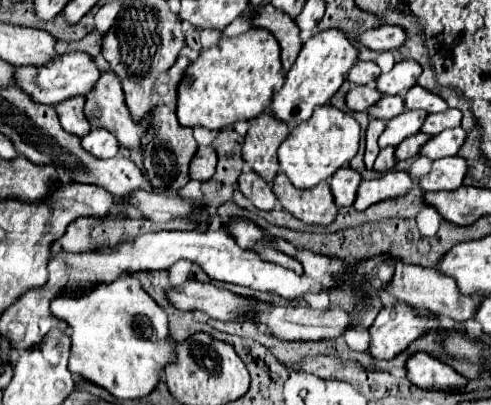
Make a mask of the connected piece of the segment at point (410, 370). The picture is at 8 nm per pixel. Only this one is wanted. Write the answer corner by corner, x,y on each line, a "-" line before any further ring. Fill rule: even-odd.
417,351
409,355
405,367
407,367
407,379
421,389
461,387
469,381
463,375
459,375
451,365
447,365
445,361
427,351

